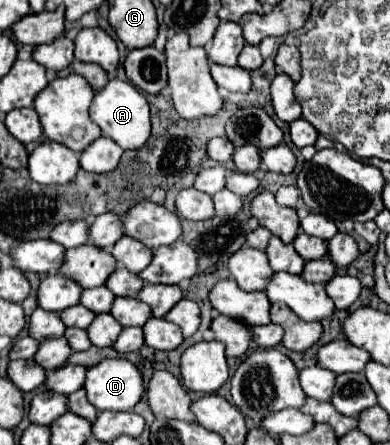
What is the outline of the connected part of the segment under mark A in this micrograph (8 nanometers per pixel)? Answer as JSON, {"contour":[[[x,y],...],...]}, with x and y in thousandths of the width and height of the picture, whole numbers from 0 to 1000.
{"contour":[[[305,175],[279,180],[274,193],[244,211],[238,234],[228,243],[228,261],[249,283],[259,283],[264,306],[295,315],[315,337],[351,337],[387,306],[382,234],[372,216],[336,184],[315,184]]]}

